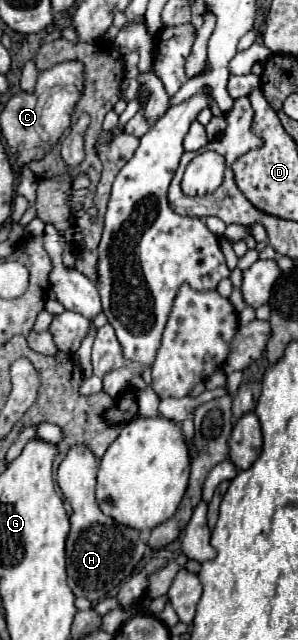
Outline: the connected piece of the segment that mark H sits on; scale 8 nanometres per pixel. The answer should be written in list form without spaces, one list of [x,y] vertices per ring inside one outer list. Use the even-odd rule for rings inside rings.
[[[72,447],[58,467],[58,485],[74,509],[66,541],[68,585],[76,597],[86,597],[92,603],[102,601],[106,595],[110,595],[112,589],[118,589],[120,583],[124,583],[134,573],[138,561],[144,557],[148,547],[140,539],[140,533],[136,529],[116,523],[112,517],[100,511],[94,497],[96,471],[98,459],[86,447]],[[118,537],[122,537],[122,541]]]

